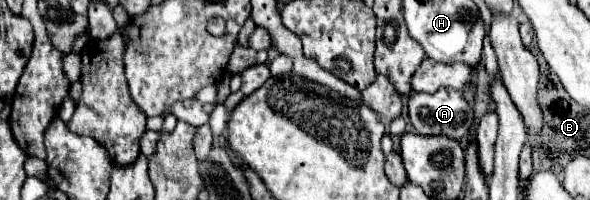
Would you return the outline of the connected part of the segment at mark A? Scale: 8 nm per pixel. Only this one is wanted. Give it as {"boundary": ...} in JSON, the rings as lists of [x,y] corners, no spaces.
{"boundary":[[[440,89],[432,95],[412,93],[408,101],[410,123],[420,135],[446,135],[460,139],[472,125],[472,109],[456,89]]]}

